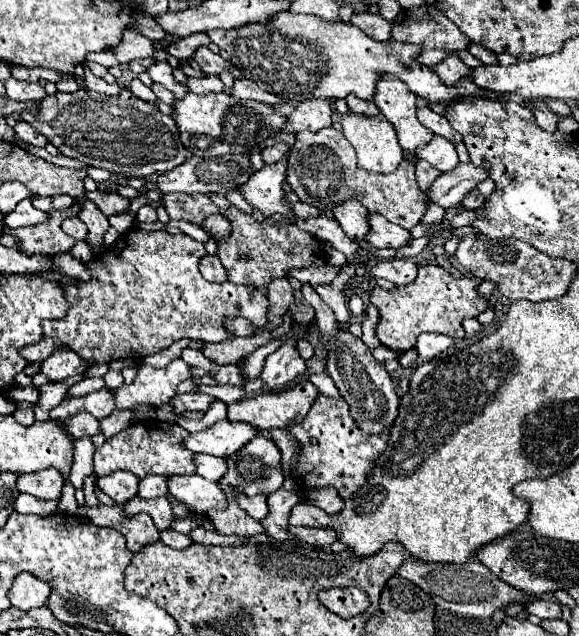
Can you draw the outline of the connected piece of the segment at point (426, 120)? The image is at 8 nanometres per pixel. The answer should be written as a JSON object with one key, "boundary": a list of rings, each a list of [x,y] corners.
{"boundary":[[[419,107],[419,109],[417,109],[417,119],[419,119],[425,127],[429,127],[435,135],[441,135],[441,137],[449,139],[451,143],[461,141],[461,135],[459,135],[457,131],[453,131],[451,125],[447,123],[447,119],[445,119],[443,115],[435,113],[433,109],[429,109],[429,107]]]}

